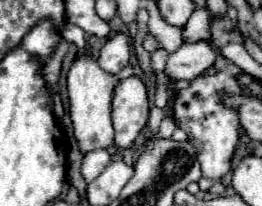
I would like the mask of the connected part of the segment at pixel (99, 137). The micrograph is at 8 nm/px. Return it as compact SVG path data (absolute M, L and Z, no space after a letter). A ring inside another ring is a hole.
M84 51L80 53L68 71L68 97L70 97L70 119L74 123L74 135L80 143L82 153L90 153L100 147L110 147L114 143L112 127L112 97L116 85L134 74L132 65L126 66L116 75L108 75L98 67L98 63Z

